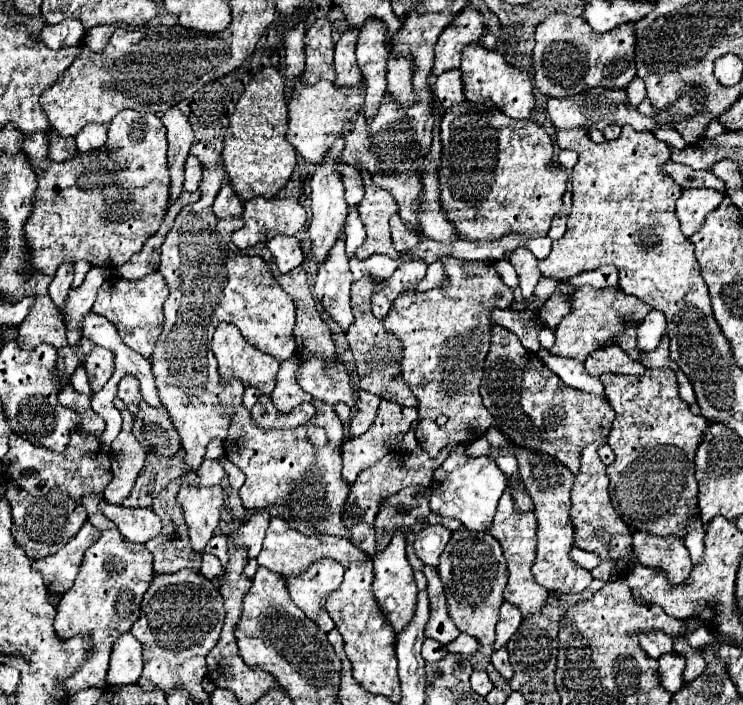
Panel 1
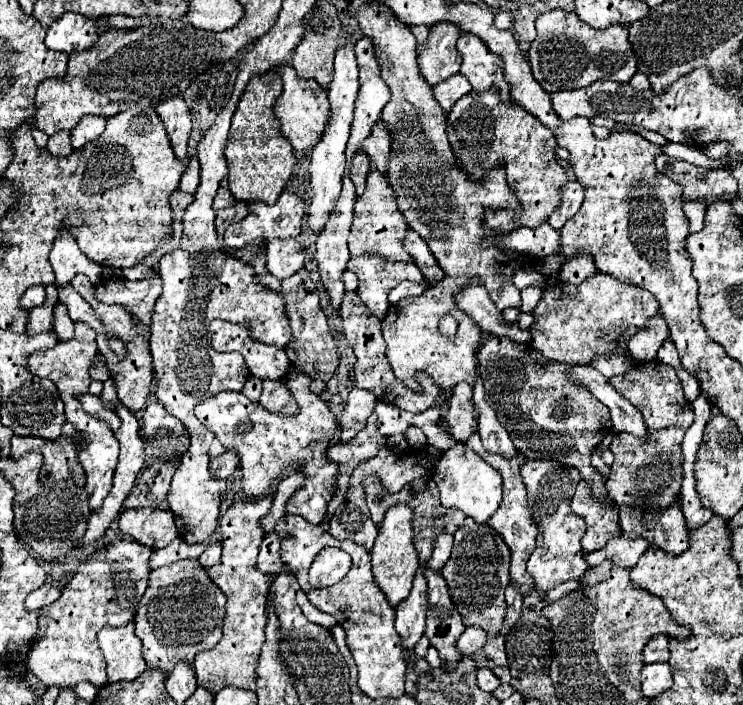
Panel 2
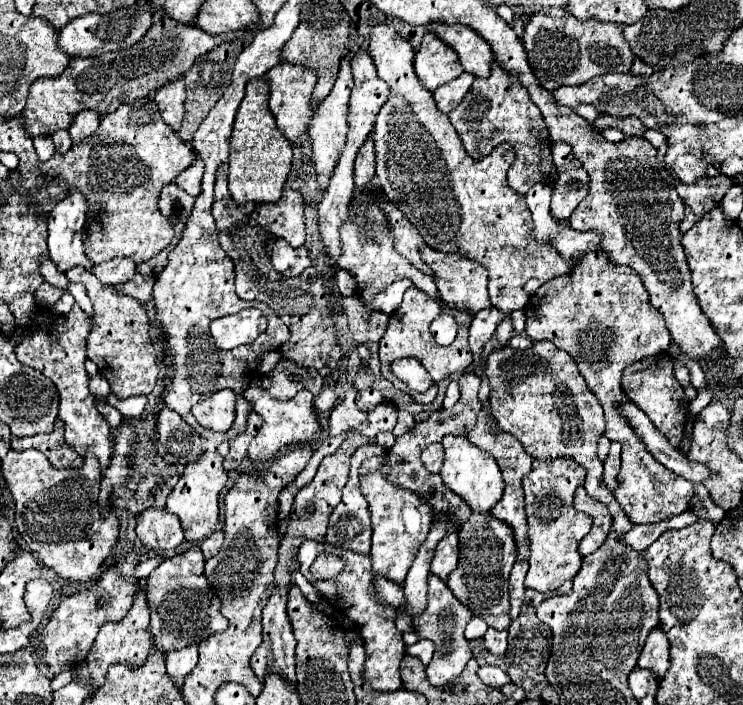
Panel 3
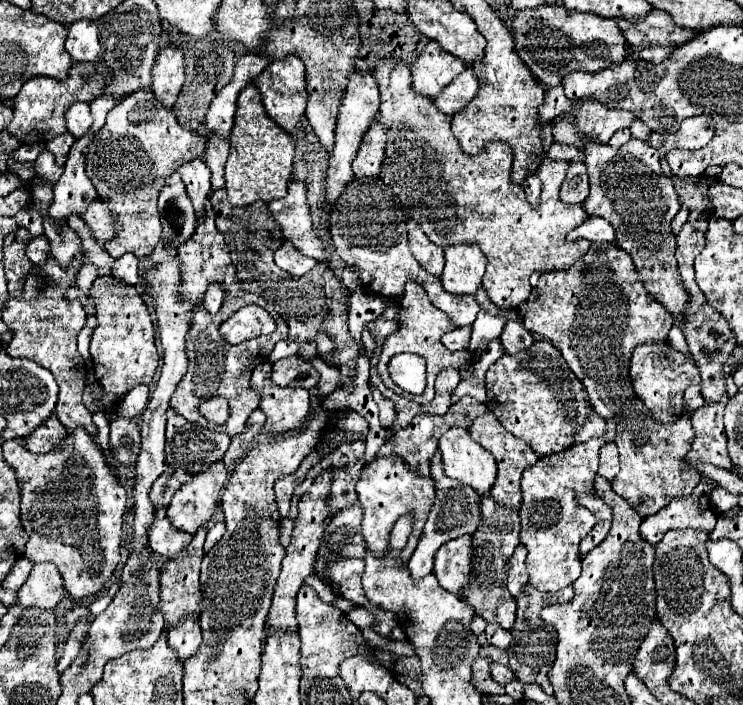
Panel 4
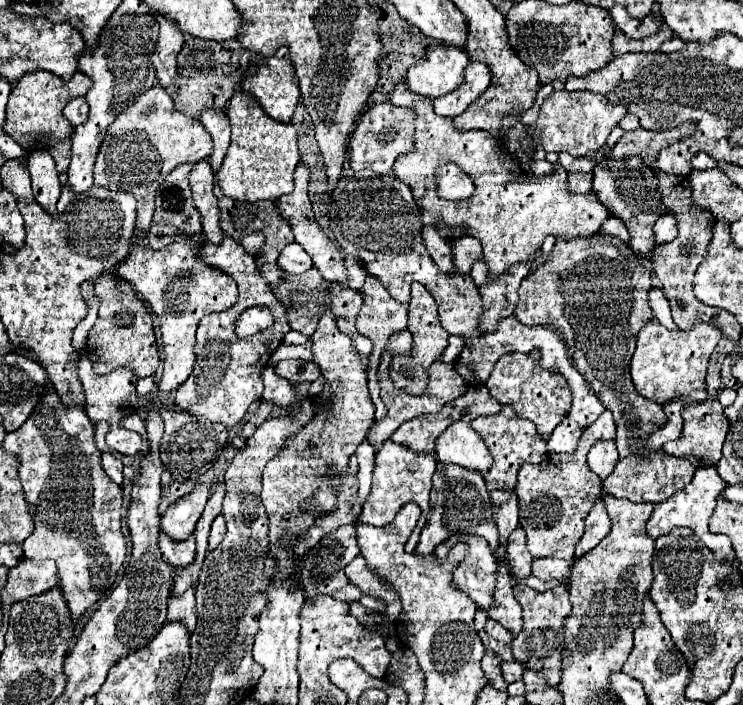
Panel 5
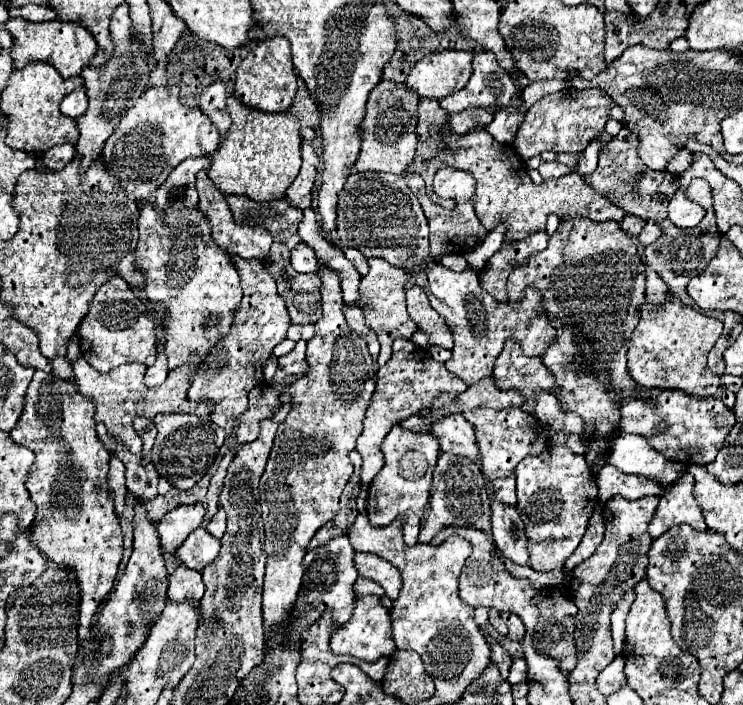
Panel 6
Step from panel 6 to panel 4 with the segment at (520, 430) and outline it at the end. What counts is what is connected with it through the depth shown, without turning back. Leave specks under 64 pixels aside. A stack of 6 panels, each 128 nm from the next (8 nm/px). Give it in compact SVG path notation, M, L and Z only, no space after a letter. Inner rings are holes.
M486 412L484 416L478 416L474 420L474 424L470 426L470 436L482 444L488 452L492 452L492 456L496 458L498 462L498 480L490 492L492 500L500 506L506 506L506 508L512 508L512 510L520 510L520 504L522 504L522 490L520 490L520 478L522 478L522 472L536 464L538 456L534 454L534 450L520 438L512 436L508 430L504 430L504 426L500 426L500 422L496 420L496 416L492 412Z

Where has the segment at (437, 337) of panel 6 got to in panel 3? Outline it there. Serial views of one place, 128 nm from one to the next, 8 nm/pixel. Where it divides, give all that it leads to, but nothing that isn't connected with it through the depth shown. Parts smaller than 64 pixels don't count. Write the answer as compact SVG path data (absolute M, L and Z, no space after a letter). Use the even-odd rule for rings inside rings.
M416 287L406 290L404 294L404 300L400 304L400 308L396 308L396 312L390 314L390 324L388 324L388 330L386 334L382 336L380 340L380 364L382 364L382 376L386 380L390 380L397 389L400 389L409 395L411 395L411 389L407 388L404 382L400 382L392 370L390 370L390 364L398 358L416 358L426 370L428 374L434 378L434 384L427 390L420 394L420 396L412 396L414 400L421 404L429 404L436 398L436 384L452 374L460 374L464 372L470 364L472 364L472 352L470 352L470 346L468 346L468 334L469 325L472 321L472 316L467 314L467 320L462 314L460 320L456 320L459 325L458 335L456 340L450 344L450 346L440 346L434 340L432 334L430 334L430 322L432 322L439 314L448 312L450 309L443 306L437 298L426 296L424 292L418 290Z

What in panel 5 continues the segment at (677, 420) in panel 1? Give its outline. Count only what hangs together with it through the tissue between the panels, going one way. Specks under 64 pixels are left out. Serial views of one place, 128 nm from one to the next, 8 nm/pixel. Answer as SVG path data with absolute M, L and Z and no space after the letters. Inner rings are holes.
M658 320L646 324L638 334L636 352L632 356L630 372L638 394L644 398L664 406L668 400L688 398L692 402L702 402L708 398L706 394L706 366L708 358L714 352L720 340L720 330L712 324L700 322L692 330L668 330ZM614 440L598 442L588 452L588 464L590 464L592 472L602 480L612 474L612 468L616 466L616 460L618 460L618 450L616 450Z

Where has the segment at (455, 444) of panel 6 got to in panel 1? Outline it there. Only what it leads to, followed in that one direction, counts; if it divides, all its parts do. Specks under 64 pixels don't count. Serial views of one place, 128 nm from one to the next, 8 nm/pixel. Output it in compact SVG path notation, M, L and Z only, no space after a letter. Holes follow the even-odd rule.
M452 452L448 460L434 472L430 510L440 516L450 516L462 522L472 532L486 532L492 526L498 500L506 490L508 480L496 462L488 456L468 458L464 452Z

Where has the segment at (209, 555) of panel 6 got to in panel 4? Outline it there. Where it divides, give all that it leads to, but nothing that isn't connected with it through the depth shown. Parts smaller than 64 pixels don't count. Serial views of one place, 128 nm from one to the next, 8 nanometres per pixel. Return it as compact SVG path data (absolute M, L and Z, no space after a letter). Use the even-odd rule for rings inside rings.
M156 518L156 520L152 520L152 524L148 528L148 546L156 554L162 554L166 558L174 558L190 542L192 542L192 534L172 528L168 518Z

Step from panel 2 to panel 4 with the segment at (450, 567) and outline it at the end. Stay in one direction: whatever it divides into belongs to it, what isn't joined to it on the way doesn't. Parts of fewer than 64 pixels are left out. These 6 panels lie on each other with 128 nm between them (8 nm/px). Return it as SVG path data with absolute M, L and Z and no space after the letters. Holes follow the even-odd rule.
M490 496L480 500L480 528L472 534L472 568L468 584L464 586L460 598L474 608L478 616L486 622L500 624L502 628L510 630L516 618L516 600L510 596L506 588L506 572L508 562L520 544L520 516L516 510L498 506Z

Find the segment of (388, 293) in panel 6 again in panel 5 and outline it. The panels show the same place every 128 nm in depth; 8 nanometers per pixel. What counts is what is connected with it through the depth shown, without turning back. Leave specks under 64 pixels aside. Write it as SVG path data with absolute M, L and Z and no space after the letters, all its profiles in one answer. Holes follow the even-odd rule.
M366 276L366 282L364 282L360 294L362 294L362 298L364 298L364 304L362 304L360 314L358 314L358 318L356 318L356 330L358 330L362 336L370 338L372 344L374 344L374 346L372 346L370 360L368 360L368 368L366 368L366 372L368 372L368 384L374 384L374 382L378 382L376 370L378 370L378 364L380 364L380 354L382 354L382 350L384 350L384 346L386 346L390 334L400 332L400 330L406 328L408 304L396 302L396 300L388 294L388 290L380 284L380 280L376 280L374 276Z

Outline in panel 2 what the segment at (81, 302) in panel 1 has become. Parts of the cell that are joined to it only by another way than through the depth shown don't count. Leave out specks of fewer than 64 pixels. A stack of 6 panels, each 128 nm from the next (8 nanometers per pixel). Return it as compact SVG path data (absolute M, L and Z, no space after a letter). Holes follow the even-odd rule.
M62 302L54 308L54 332L60 340L72 340L74 336L74 322L68 318L68 308Z

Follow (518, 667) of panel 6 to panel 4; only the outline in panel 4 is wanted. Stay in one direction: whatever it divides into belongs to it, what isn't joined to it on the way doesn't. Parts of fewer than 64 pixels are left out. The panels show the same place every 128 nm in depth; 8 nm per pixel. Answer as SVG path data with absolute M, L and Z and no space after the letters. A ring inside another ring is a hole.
M492 662L490 664L490 676L500 684L500 686L506 686L508 682L514 680L514 672L508 668L508 666L502 666L498 662Z

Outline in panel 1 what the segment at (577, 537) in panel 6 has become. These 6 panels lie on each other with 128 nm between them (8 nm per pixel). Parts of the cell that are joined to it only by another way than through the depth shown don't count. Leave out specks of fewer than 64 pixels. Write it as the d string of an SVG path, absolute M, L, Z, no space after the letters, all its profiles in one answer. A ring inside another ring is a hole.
M512 448L518 460L520 476L532 496L536 508L534 514L538 518L538 550L536 562L532 566L532 574L540 586L548 592L562 592L562 594L578 594L590 586L592 576L588 570L580 568L574 560L570 560L568 550L574 544L574 528L570 522L570 490L574 482L574 474L556 458L540 456L540 452L530 452L528 448Z

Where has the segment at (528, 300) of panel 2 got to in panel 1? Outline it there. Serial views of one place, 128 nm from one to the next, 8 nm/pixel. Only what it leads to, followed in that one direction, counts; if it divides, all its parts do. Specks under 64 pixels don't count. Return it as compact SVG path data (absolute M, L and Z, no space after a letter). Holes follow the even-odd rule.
M520 246L516 252L512 252L512 256L508 258L510 264L516 268L518 272L518 278L520 278L520 290L522 290L522 296L524 300L532 300L532 292L540 280L540 270L538 270L538 260L532 252L528 252L528 248Z

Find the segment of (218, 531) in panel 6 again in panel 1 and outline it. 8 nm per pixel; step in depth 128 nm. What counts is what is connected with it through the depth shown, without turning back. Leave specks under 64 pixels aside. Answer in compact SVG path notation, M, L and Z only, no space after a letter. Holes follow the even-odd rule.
M202 554L202 568L200 568L200 574L206 576L206 578L218 578L220 572L224 572L220 560L214 556L214 554Z

